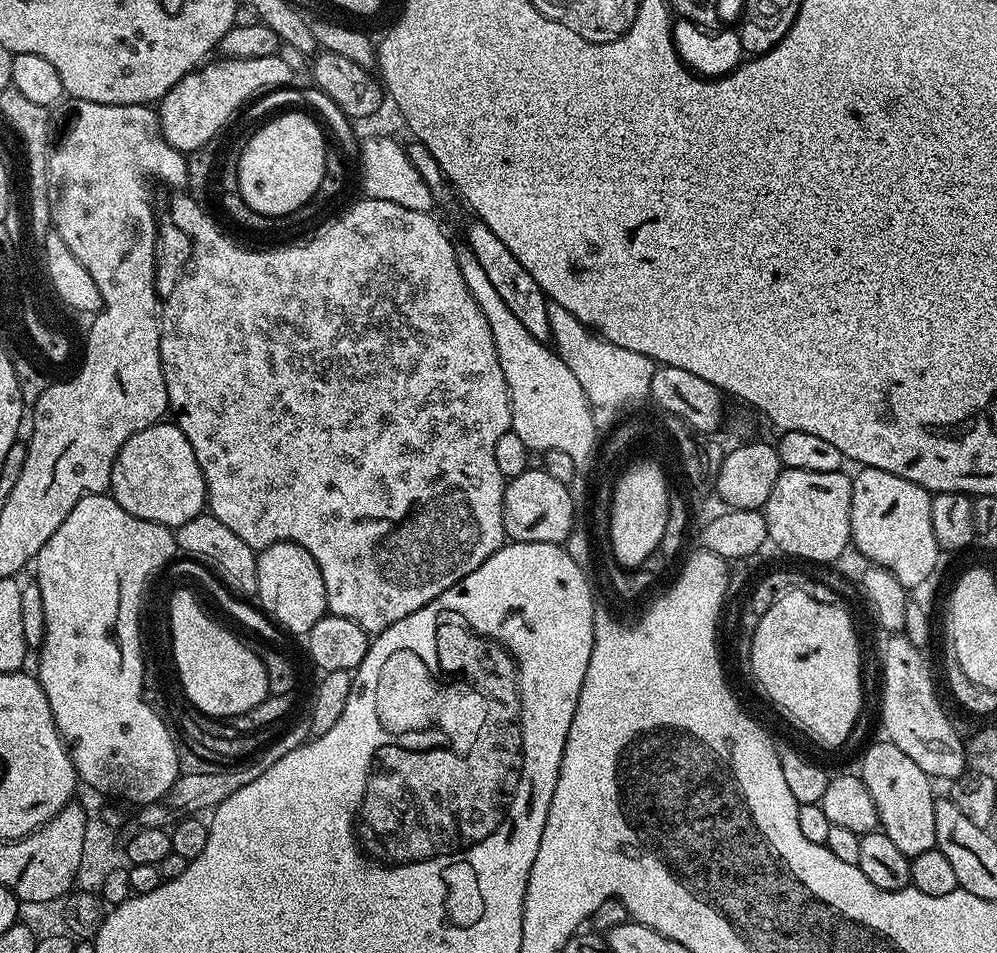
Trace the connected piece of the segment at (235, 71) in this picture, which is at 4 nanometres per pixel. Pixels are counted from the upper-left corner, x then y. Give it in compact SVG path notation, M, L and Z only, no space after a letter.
M279 56L254 58L219 58L205 63L195 72L188 72L158 101L160 134L170 146L189 154L204 144L217 139L220 131L232 120L236 111L243 109L265 90L289 87L294 74Z

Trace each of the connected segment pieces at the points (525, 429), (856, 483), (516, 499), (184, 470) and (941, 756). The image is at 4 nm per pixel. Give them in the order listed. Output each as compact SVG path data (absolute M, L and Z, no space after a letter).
M457 251L456 261L462 270L462 278L466 280L468 292L474 298L474 302L478 302L482 314L486 314L486 322L490 322L490 330L494 334L494 346L498 350L498 358L502 362L502 374L506 374L508 391L512 393L511 431L516 432L518 438L522 438L522 442L528 444L529 449L557 448L570 454L570 458L574 458L576 469L584 470L584 467L591 462L592 455L595 452L597 455L598 429L595 426L594 418L591 417L592 408L588 405L581 383L574 378L574 373L566 362L545 341L534 338L534 334L530 334L530 330L526 330L526 326L522 326L522 322L518 322L518 318L514 318L514 313L506 306L506 302L502 302L498 290L490 283L490 278L482 271L482 265L478 263L478 258L474 258L472 251Z
M861 467L857 472L860 473L852 476L850 498L851 543L854 548L856 544L869 565L892 572L907 590L926 583L942 557L940 543L934 538L934 526L930 523L932 496L924 487L886 470Z
M527 468L522 474L511 477L504 485L502 522L505 537L518 544L550 542L563 545L577 527L576 500L572 497L572 490L569 485L550 478L544 469Z
M175 422L151 424L149 428L142 430L138 434L134 434L125 442L122 446L122 450L118 450L118 458L112 467L110 495L112 499L118 502L118 506L122 506L122 510L126 510L126 514L134 514L134 518L142 518L146 522L158 522L162 526L173 530L180 528L186 522L190 522L190 518L201 515L201 513L205 511L208 502L208 491L206 490L206 482L202 474L202 466L198 466L198 458L194 458L194 450L190 447L190 442L186 442L186 434L182 434L182 430Z
M903 634L888 638L882 652L884 662L884 701L880 704L880 716L884 719L884 732L887 743L898 746L902 754L922 766L929 778L952 782L965 775L964 756L966 744L956 733L950 717L936 699L936 688L928 674L925 653L915 648Z

